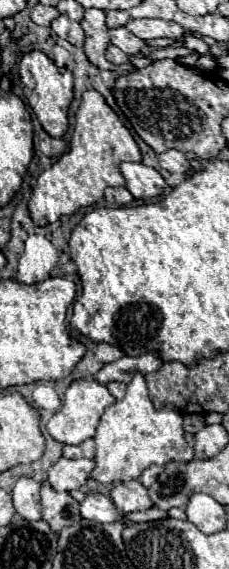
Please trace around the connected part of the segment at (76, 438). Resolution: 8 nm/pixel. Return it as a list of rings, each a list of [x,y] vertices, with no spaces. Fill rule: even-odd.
[[[76,379],[70,383],[70,387],[66,389],[66,395],[64,395],[64,405],[60,411],[54,413],[54,417],[48,421],[48,433],[60,441],[60,443],[68,443],[68,445],[78,445],[82,443],[84,439],[90,439],[94,437],[94,431],[96,431],[96,425],[100,421],[100,415],[104,413],[104,409],[108,405],[112,405],[116,399],[112,397],[112,393],[108,391],[106,385],[98,383],[96,379]]]

